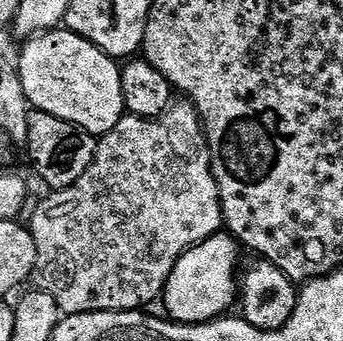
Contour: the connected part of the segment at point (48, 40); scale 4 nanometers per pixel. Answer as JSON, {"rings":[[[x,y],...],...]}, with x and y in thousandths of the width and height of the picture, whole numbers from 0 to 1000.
{"rings":[[[160,85],[73,117],[61,129],[47,194],[58,249],[70,249],[76,290],[96,323],[152,331],[152,343],[175,343],[187,355],[245,378],[259,396],[294,402],[315,393],[350,358],[367,326],[356,270],[356,211],[347,188],[280,132],[268,132],[222,97],[190,85]]]}

